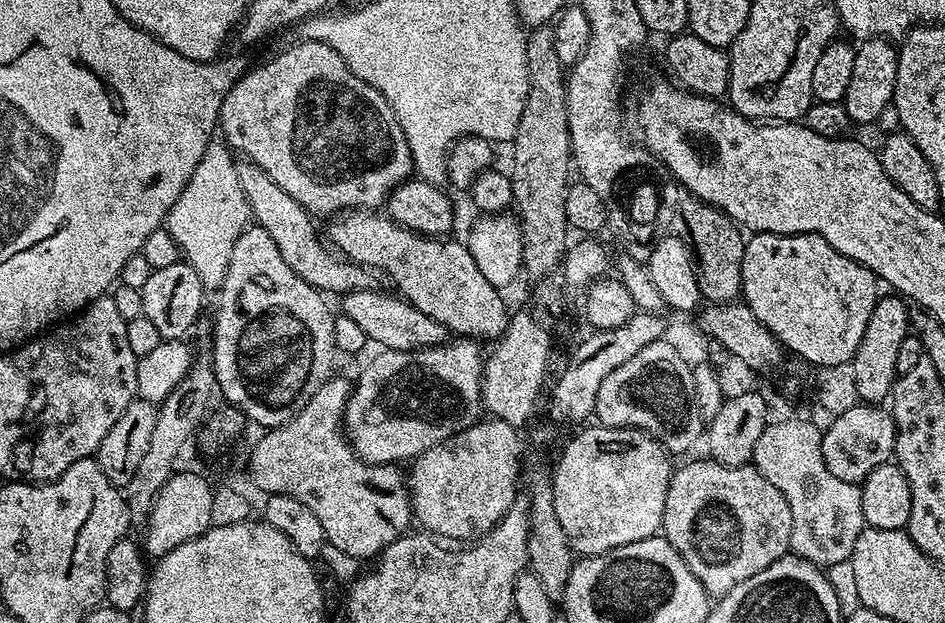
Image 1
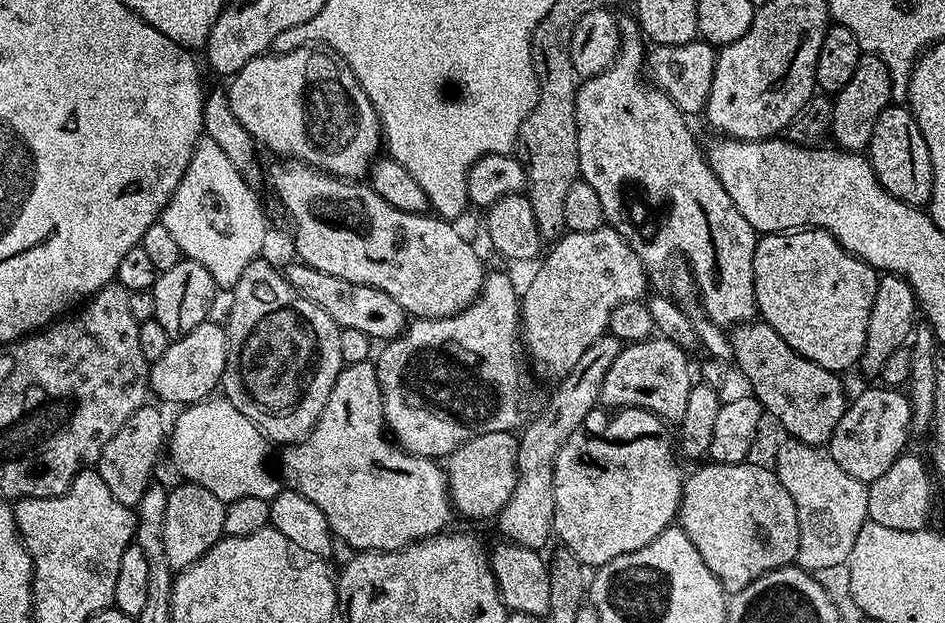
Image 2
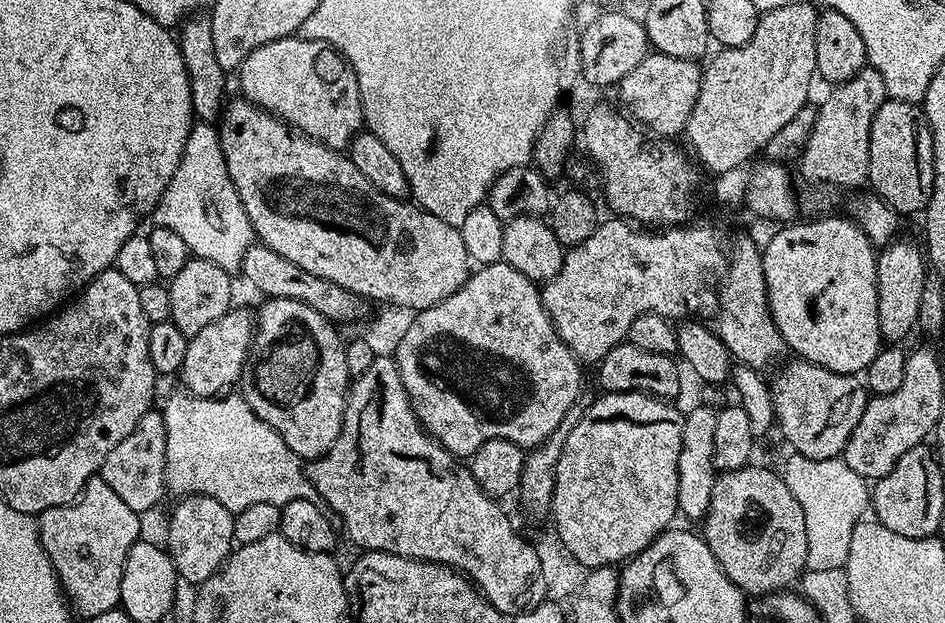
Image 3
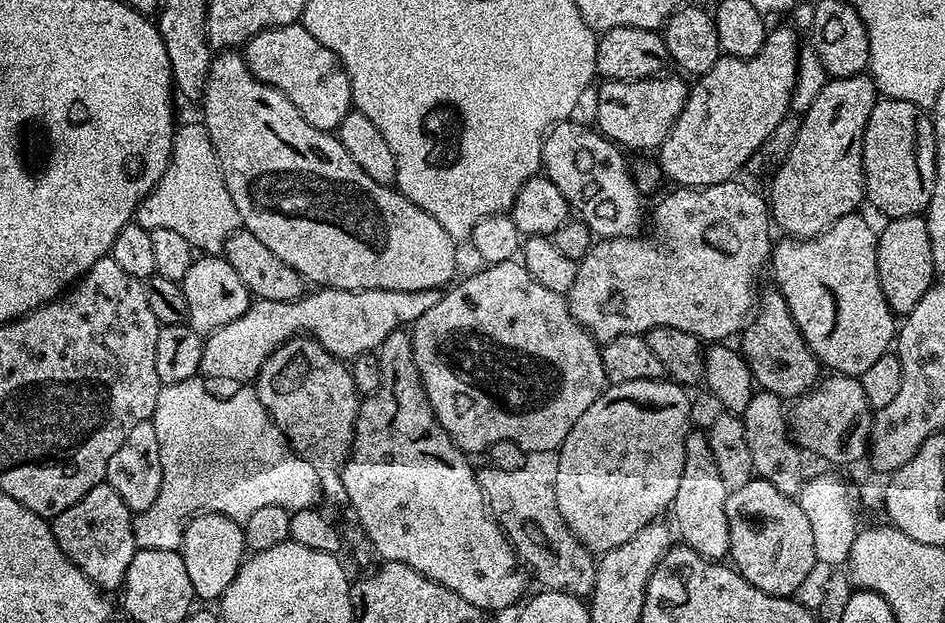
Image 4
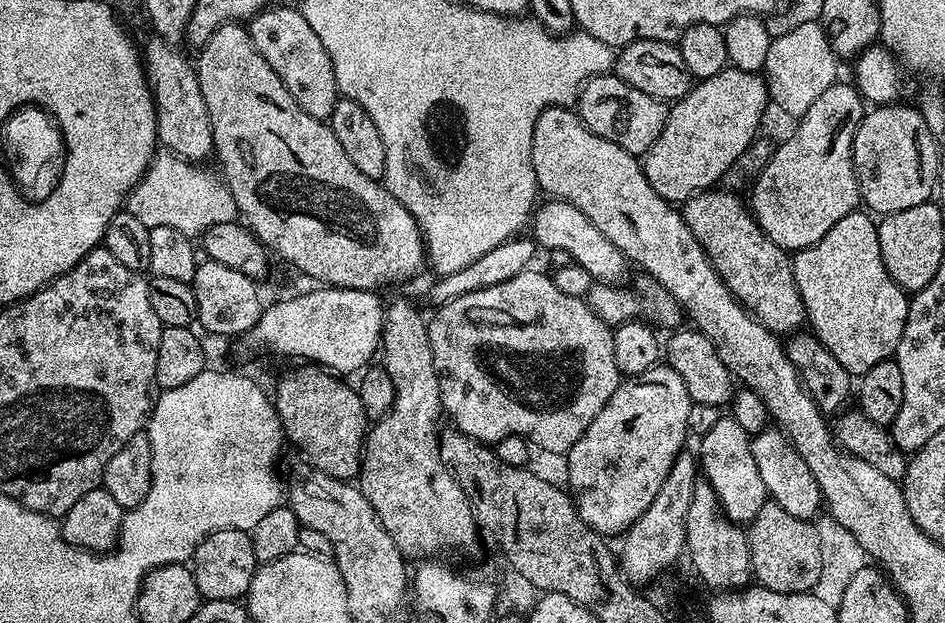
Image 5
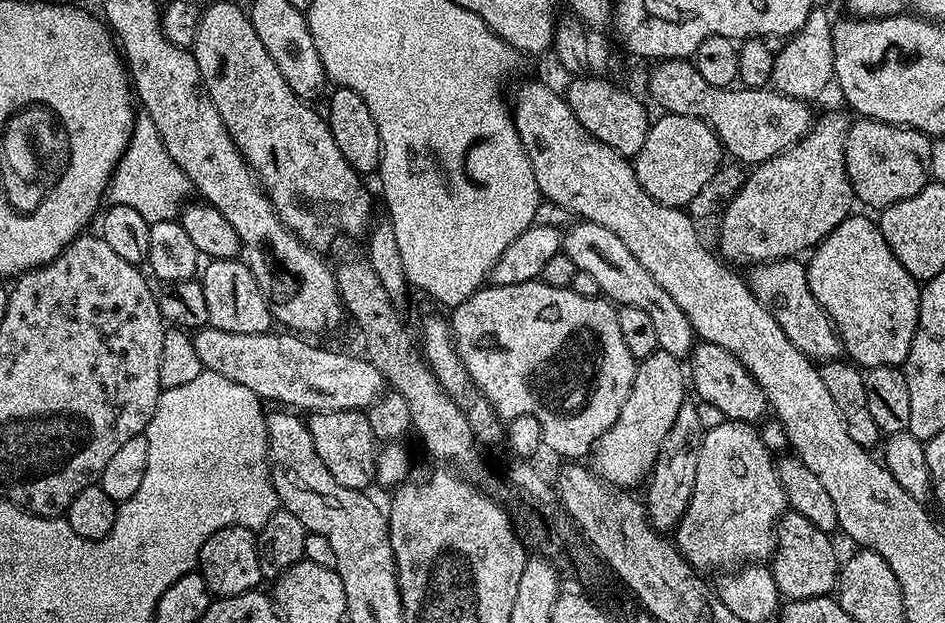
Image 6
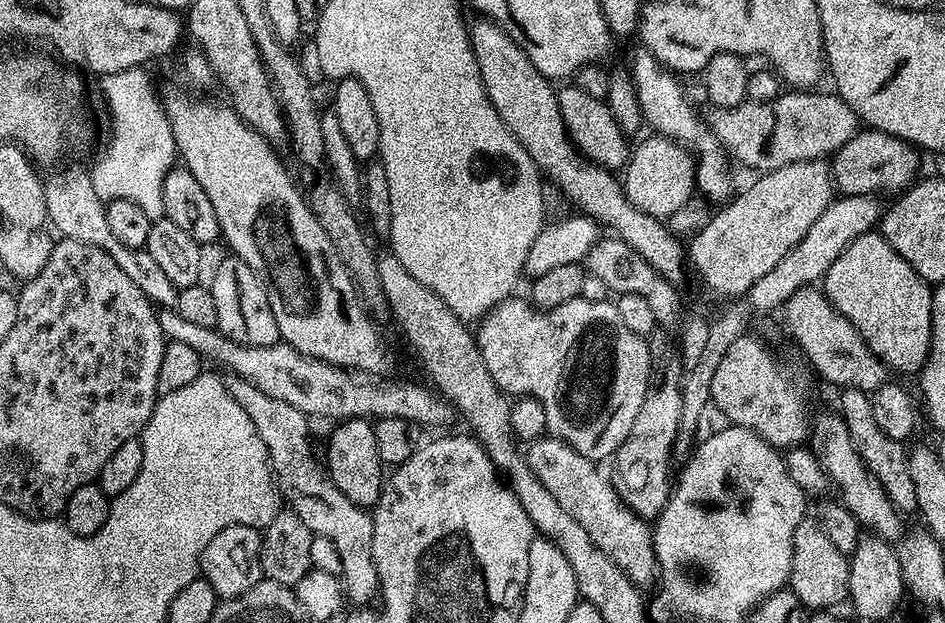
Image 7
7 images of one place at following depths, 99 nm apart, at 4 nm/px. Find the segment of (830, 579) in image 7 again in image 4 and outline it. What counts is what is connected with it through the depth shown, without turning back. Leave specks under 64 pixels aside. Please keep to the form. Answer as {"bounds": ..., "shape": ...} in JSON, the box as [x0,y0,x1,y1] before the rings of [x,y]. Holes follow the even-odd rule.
{"bounds":[726,478,818,597],"shape":[[[753,478],[729,491],[726,502],[726,522],[731,567],[735,568],[742,578],[746,578],[750,586],[766,594],[795,597],[811,568],[818,563],[814,554],[814,534],[810,531],[810,521],[806,519],[799,499],[782,494],[780,490],[770,486],[770,482]]]}

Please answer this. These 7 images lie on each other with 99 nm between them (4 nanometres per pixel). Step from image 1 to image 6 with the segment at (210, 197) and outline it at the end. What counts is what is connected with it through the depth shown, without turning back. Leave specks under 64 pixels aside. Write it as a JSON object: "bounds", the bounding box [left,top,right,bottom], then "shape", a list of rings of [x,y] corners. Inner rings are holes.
{"bounds":[107,115,192,225],"shape":[[[137,115],[128,149],[124,151],[124,157],[118,162],[112,176],[112,183],[108,185],[107,199],[112,204],[131,206],[138,210],[138,214],[142,214],[142,218],[146,218],[148,224],[153,225],[177,219],[189,199],[188,192],[192,191],[192,184],[186,174],[180,169],[178,162],[170,158],[158,134],[158,126],[154,126],[149,116]]]}

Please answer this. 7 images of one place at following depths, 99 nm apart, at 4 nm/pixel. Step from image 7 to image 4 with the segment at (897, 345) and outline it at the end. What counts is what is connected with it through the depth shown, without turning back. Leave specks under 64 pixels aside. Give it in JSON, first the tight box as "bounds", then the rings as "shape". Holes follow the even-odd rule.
{"bounds":[770,214,898,377],"shape":[[[860,214],[851,216],[843,216],[838,218],[838,222],[831,224],[825,232],[819,232],[817,236],[807,238],[780,238],[775,241],[770,257],[770,276],[774,281],[775,287],[782,294],[782,298],[786,302],[786,306],[790,310],[790,314],[794,318],[794,322],[798,326],[798,330],[802,334],[802,338],[806,342],[806,346],[810,346],[810,350],[820,359],[821,365],[825,369],[831,370],[833,373],[841,376],[860,377],[863,372],[870,370],[870,366],[874,362],[878,362],[878,358],[889,355],[890,349],[893,347],[896,333],[898,331],[897,313],[890,310],[890,306],[886,302],[886,298],[882,294],[882,286],[878,282],[878,258],[876,257],[876,237],[877,229],[871,228],[866,221],[860,217]]]}

